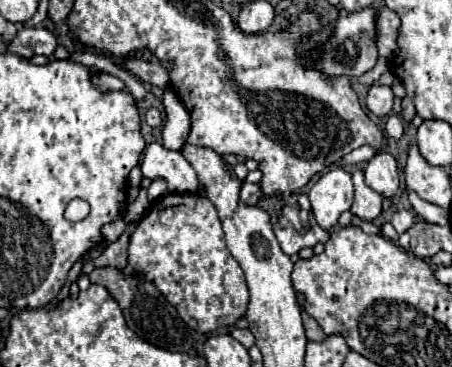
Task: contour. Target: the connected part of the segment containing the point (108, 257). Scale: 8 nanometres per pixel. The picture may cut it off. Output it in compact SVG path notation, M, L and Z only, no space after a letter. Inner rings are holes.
M127 224L127 230L123 236L119 236L113 244L109 244L101 256L93 258L91 262L87 262L81 270L79 276L83 274L91 274L93 268L125 268L127 266L127 244L129 244L129 234L133 232L135 224Z

